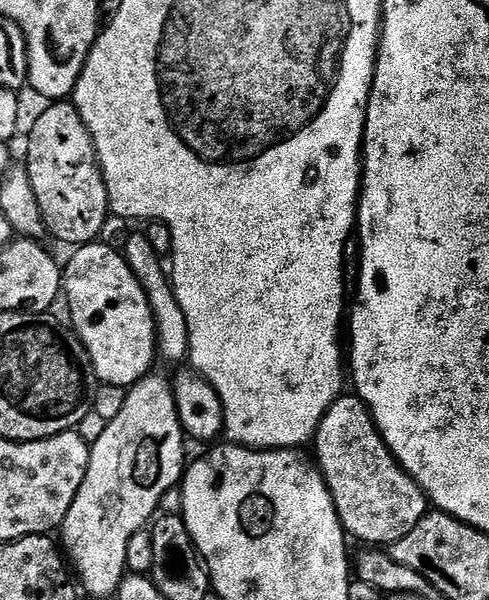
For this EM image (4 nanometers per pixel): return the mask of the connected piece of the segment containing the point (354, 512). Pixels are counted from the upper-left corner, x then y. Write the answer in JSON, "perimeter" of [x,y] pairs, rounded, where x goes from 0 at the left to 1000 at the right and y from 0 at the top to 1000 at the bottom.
{"perimeter":[[[691,660],[648,712],[646,740],[644,772],[669,803],[697,875],[716,895],[732,893],[755,910],[793,910],[849,883],[871,857],[873,828],[796,753],[736,660]]]}

